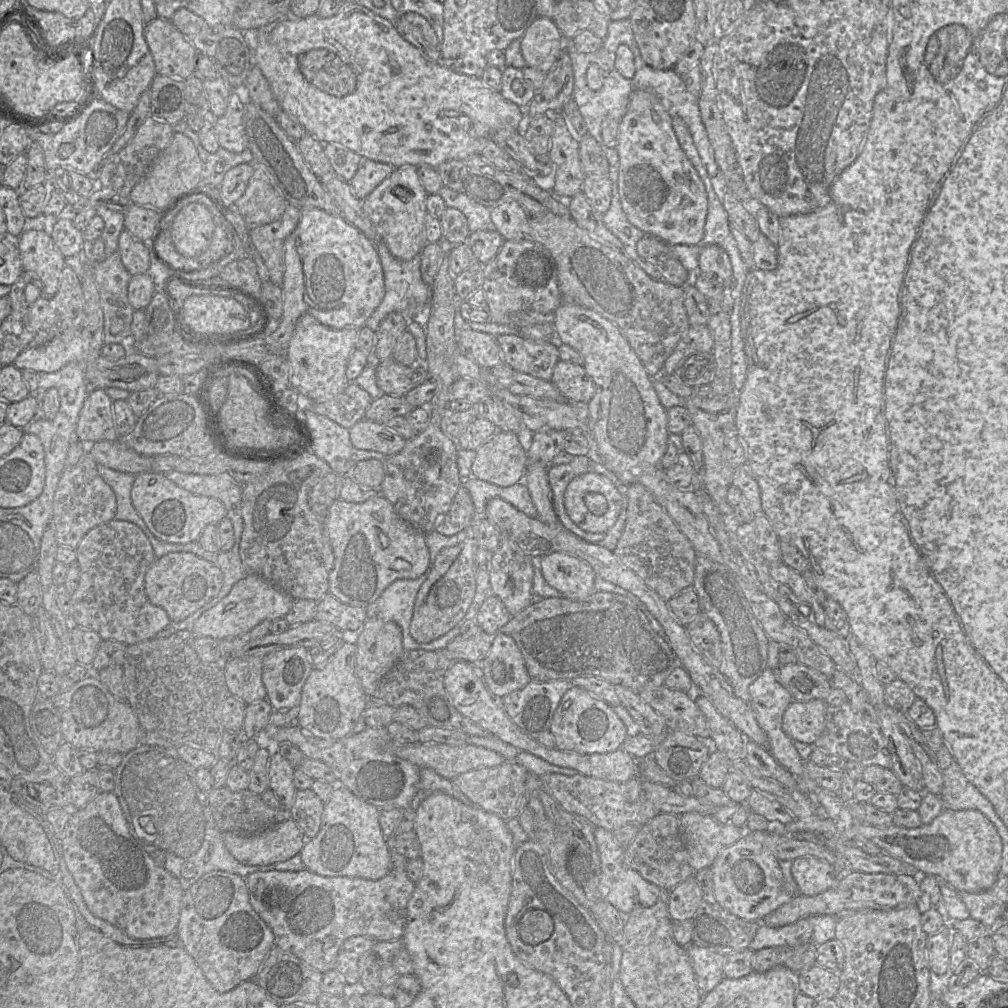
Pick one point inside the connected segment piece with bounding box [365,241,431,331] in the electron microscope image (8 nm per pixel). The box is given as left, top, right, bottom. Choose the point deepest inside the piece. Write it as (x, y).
(406, 291)

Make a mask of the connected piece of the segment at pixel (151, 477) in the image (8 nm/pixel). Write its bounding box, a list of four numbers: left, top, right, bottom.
[130,473,228,543]

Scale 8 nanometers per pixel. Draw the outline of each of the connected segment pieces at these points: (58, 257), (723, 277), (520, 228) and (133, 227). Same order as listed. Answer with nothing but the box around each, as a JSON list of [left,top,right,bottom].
[[16,229,66,282],[699,244,732,288],[491,201,529,241],[124,204,166,242]]

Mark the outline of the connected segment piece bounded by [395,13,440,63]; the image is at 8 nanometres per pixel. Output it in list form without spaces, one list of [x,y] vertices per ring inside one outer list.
[[[407,13],[395,20],[400,36],[419,49],[432,62],[440,63],[440,43],[432,27],[417,13]]]

